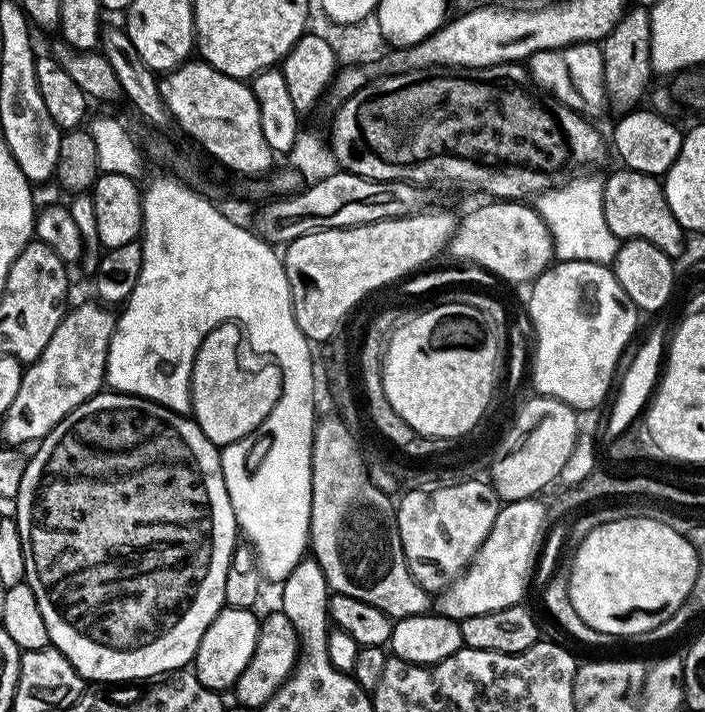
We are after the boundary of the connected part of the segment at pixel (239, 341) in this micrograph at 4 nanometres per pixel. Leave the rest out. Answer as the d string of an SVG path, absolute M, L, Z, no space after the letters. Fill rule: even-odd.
M236 321L215 327L195 352L191 370L188 400L192 404L192 418L206 438L219 448L252 433L269 416L280 397L281 370L275 355L268 352L258 356L250 351L250 344L242 334L243 327Z

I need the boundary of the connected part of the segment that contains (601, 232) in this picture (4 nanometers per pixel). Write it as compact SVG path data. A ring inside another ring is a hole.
M580 174L563 183L558 188L551 188L549 192L542 192L535 197L534 207L536 213L544 219L544 224L552 235L552 251L557 261L562 260L589 260L595 264L611 265L616 258L618 241L610 226L606 226L606 214L602 210L602 194L604 193L604 180L596 176Z

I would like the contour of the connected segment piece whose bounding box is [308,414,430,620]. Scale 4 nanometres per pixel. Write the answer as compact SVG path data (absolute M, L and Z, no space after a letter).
M321 415L317 419L312 439L312 513L308 527L311 555L318 566L322 566L322 574L326 574L326 582L333 593L366 602L396 620L425 615L430 608L430 593L408 569L396 525L393 497L378 490L368 480L366 459L352 437L353 429L346 427L338 415L329 415Z

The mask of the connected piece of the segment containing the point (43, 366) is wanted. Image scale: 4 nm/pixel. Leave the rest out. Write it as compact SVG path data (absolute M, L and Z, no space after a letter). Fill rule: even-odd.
M91 303L69 307L60 317L58 330L54 330L50 342L46 342L46 350L23 369L18 394L14 394L14 402L2 413L5 445L35 445L48 436L66 414L105 387L106 354L116 329L116 316L111 307Z

